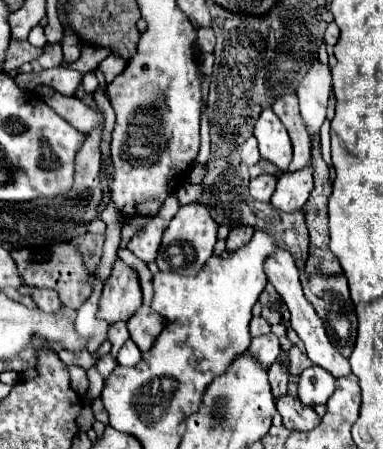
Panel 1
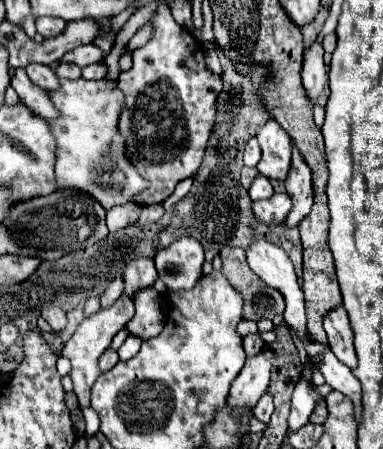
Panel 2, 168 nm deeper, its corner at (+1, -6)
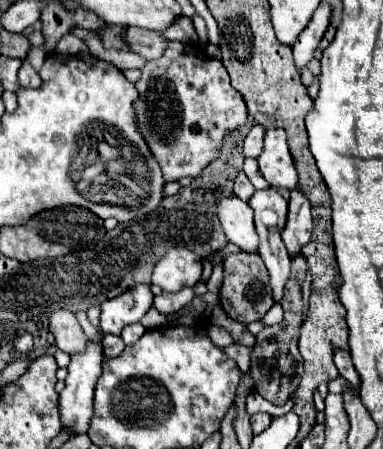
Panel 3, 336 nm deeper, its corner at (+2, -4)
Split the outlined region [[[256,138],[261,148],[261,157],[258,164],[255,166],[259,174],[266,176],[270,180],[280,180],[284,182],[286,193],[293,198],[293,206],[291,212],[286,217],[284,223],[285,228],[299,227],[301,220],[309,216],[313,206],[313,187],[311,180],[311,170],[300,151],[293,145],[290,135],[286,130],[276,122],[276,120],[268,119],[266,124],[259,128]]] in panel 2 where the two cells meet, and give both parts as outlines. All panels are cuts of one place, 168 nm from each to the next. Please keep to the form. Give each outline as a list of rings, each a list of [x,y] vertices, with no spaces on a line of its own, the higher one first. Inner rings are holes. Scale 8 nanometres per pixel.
[[[268,119],[256,138],[261,148],[261,157],[255,166],[258,173],[270,180],[286,181],[293,153],[290,135],[276,120]]]
[[[296,145],[292,147],[291,167],[286,181],[286,193],[293,198],[291,212],[286,217],[285,228],[299,227],[301,220],[309,216],[313,206],[313,187],[311,170]]]

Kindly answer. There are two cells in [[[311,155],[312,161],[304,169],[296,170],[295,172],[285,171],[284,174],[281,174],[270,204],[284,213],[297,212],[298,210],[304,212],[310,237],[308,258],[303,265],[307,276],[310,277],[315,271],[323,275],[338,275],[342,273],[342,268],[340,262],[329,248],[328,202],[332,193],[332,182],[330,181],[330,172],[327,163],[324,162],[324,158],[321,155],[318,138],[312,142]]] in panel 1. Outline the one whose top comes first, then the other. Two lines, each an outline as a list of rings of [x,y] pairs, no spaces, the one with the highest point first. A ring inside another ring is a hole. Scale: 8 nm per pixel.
[[[318,138],[314,139],[312,142],[311,155],[314,164],[314,187],[312,194],[309,196],[309,201],[305,203],[302,210],[305,214],[307,229],[310,237],[310,246],[308,258],[303,267],[305,267],[308,277],[310,277],[312,273],[315,273],[315,271],[322,273],[323,275],[338,275],[342,273],[342,268],[340,266],[340,262],[329,248],[330,235],[328,202],[332,193],[332,182],[330,181],[330,172],[328,170],[327,163],[324,162],[324,158],[322,158],[321,155]]]
[[[310,161],[304,169],[285,171],[278,178],[270,204],[284,213],[303,210],[314,187],[314,164]]]

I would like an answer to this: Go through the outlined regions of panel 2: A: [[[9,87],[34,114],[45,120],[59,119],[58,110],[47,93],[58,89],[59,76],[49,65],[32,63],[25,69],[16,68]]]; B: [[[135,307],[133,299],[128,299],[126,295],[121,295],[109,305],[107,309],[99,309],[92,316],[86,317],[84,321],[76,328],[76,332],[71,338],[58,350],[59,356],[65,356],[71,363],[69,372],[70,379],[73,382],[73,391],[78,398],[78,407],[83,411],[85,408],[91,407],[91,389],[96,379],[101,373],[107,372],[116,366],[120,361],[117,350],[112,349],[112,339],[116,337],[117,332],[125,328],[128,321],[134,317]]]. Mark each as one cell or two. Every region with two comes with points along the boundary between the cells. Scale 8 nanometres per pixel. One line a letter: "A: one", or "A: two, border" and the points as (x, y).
A: two, border (25, 69), (25, 74), (33, 83), (47, 90)
B: two, border (110, 347), (99, 356), (98, 367), (101, 372)

